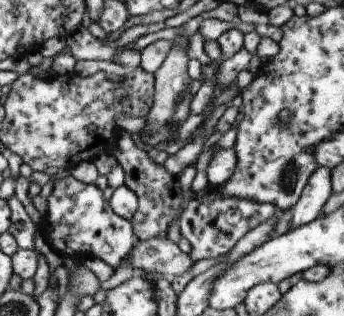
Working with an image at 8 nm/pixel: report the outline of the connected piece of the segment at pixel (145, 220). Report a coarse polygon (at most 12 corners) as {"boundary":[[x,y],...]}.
{"boundary":[[117,129],[110,150],[135,195],[139,241],[167,237],[182,212],[179,179]]}

